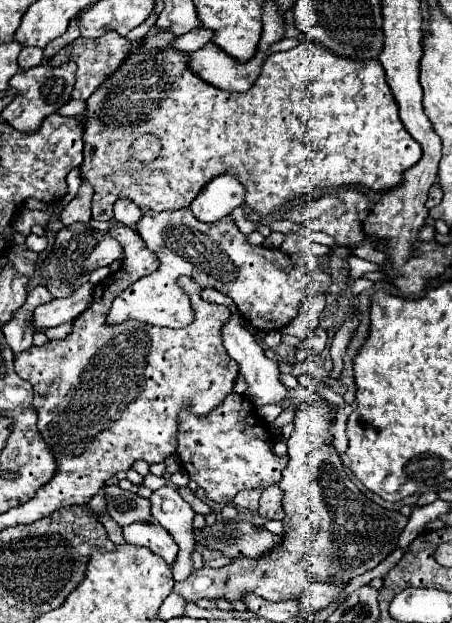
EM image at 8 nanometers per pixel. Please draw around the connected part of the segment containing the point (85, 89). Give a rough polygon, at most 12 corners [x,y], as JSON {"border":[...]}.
{"border":[[114,31],[78,37],[48,65],[74,61],[72,99],[90,95],[124,63],[132,43]]}

